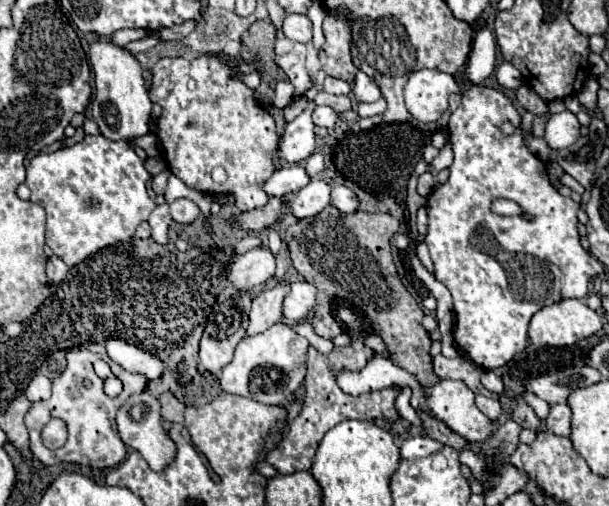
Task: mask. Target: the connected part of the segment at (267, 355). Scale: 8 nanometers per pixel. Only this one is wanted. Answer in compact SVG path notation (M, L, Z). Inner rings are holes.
M278 322L278 324L272 324L266 332L260 332L256 336L248 336L244 338L236 352L234 352L234 358L232 362L222 370L220 374L220 386L224 392L230 392L230 394L238 394L238 396L246 396L246 398L256 398L264 404L280 404L284 402L290 394L294 394L300 386L302 386L302 380L304 380L304 374L306 374L306 356L308 356L308 340L302 338L300 334L296 334L288 324L284 322ZM264 366L270 366L270 368L278 368L282 378L280 378L280 390L272 388L268 390L268 394L252 394L248 390L248 382L250 382L250 374L254 368L264 368Z

